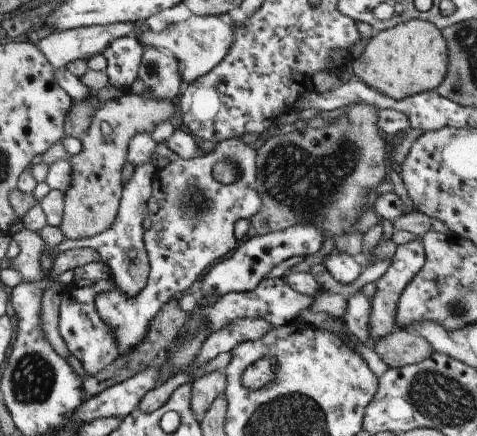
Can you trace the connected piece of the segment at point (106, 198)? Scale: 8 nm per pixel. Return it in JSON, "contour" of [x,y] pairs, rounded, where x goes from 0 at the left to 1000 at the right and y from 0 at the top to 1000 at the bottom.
{"contour":[[[275,211],[239,229],[226,229],[201,257],[182,305],[172,314],[168,353],[147,365],[151,378],[151,417],[147,431],[134,440],[134,495],[126,525],[136,550],[182,548],[229,525],[247,491],[256,433],[262,427],[256,392],[268,367],[268,333],[273,319],[287,307],[314,307],[338,280],[354,278],[369,259],[361,229],[340,229],[321,220],[287,220]]]}

